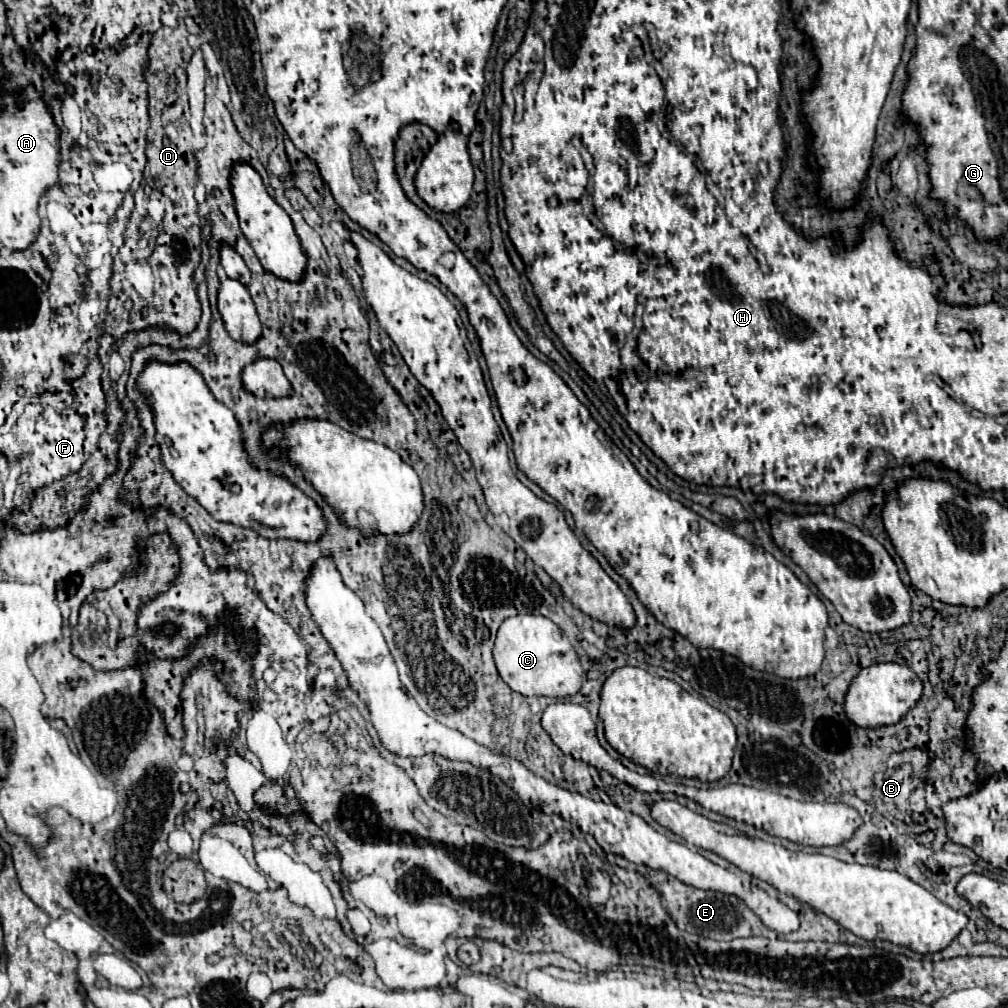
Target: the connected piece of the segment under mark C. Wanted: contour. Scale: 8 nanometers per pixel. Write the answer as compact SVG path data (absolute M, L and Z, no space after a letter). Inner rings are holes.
M540 614L512 616L502 622L494 642L494 660L502 680L522 696L574 696L582 686L584 670L564 632Z

